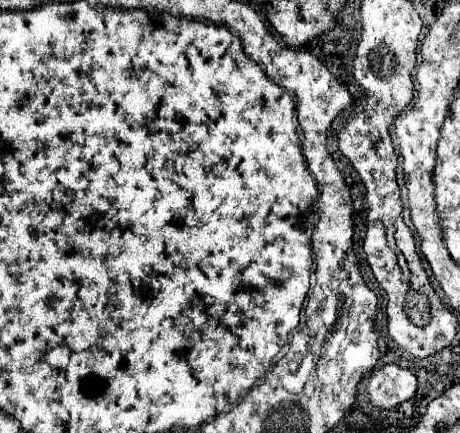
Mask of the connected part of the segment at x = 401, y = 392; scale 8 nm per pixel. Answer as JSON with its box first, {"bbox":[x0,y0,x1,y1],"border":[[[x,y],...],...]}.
{"bbox":[367,364,415,410],"border":[[[387,364],[379,368],[367,384],[367,394],[375,410],[389,410],[399,406],[401,402],[413,398],[415,390],[415,374],[407,368],[401,368],[399,364]]]}

